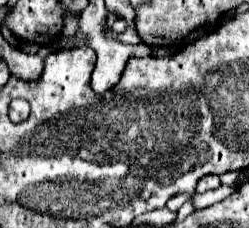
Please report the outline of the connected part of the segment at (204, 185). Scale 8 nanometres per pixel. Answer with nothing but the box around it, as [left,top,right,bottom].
[196,176,220,194]

